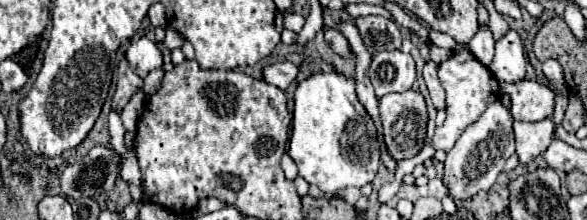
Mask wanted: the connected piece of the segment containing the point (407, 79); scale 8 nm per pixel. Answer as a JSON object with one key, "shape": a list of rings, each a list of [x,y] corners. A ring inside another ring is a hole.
{"shape":[[[401,50],[377,52],[369,66],[369,78],[377,98],[389,92],[405,92],[415,86],[415,62],[411,54]]]}

